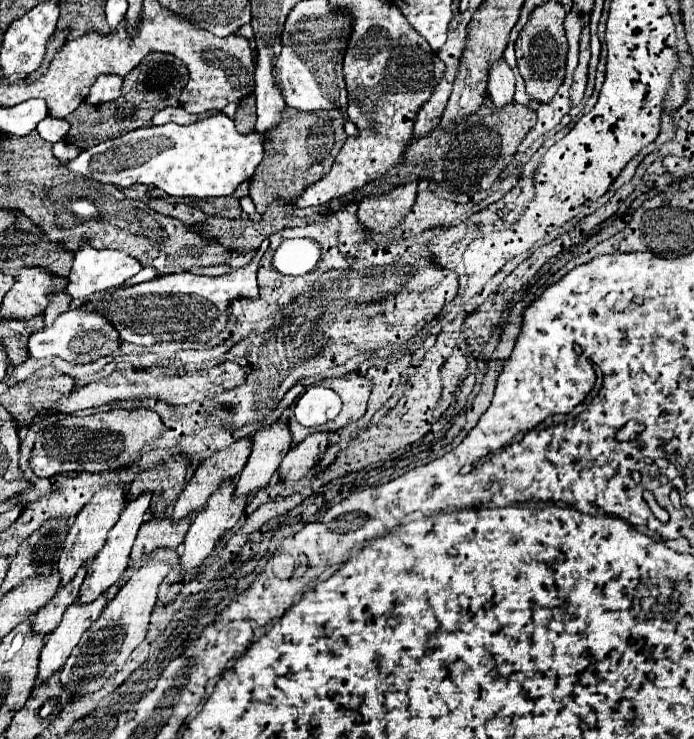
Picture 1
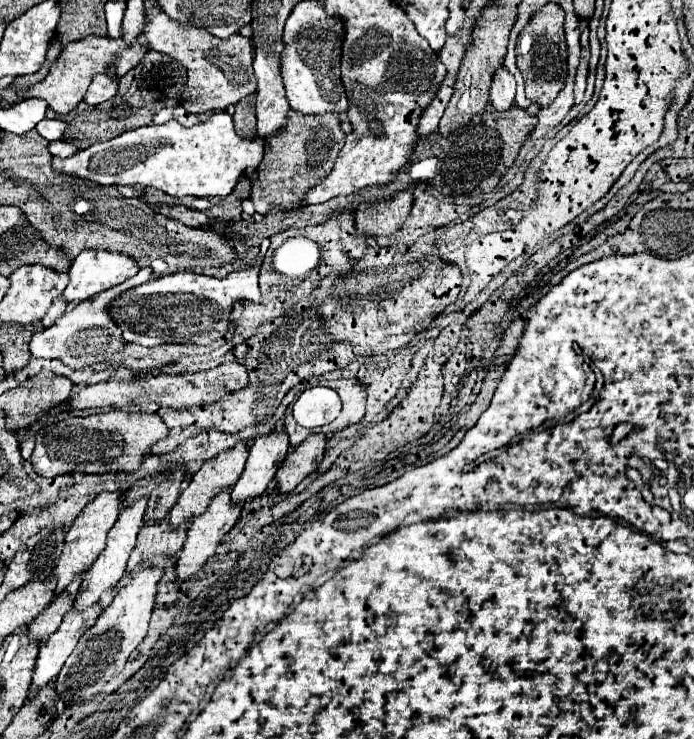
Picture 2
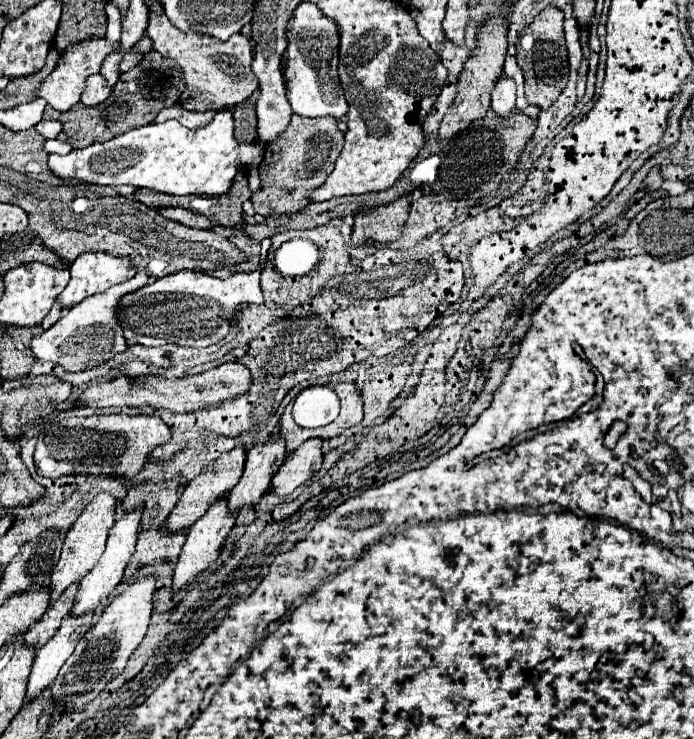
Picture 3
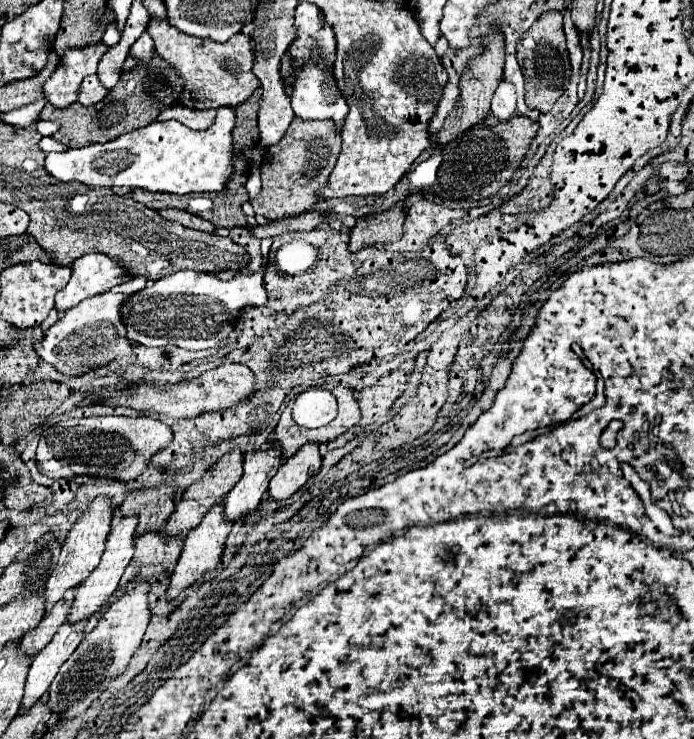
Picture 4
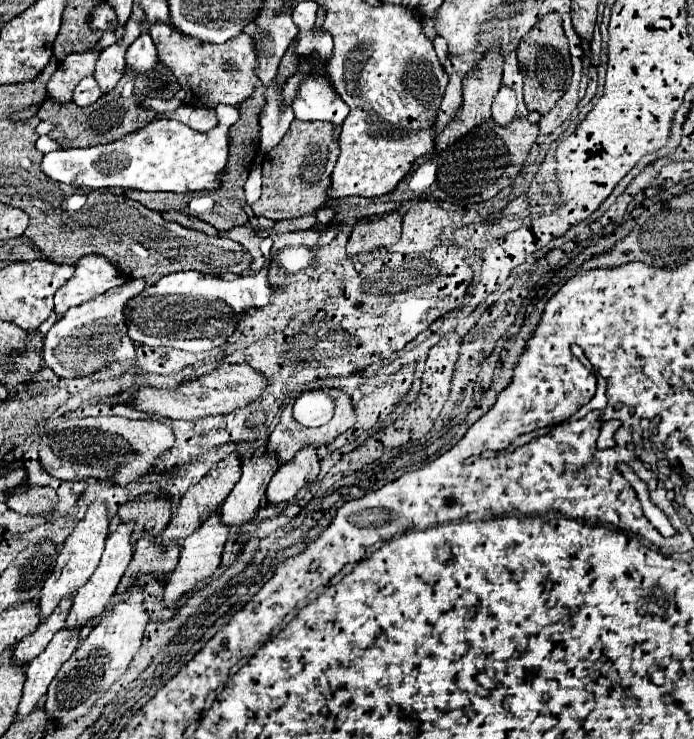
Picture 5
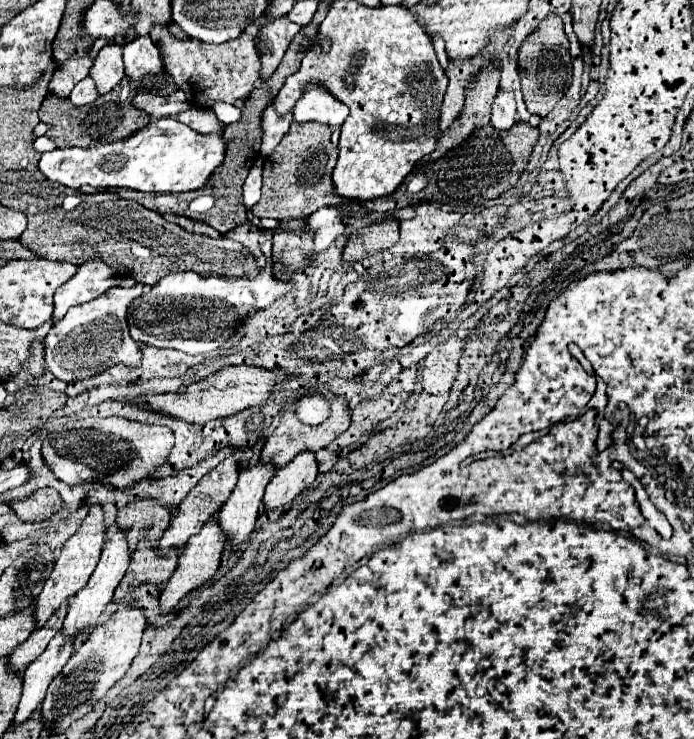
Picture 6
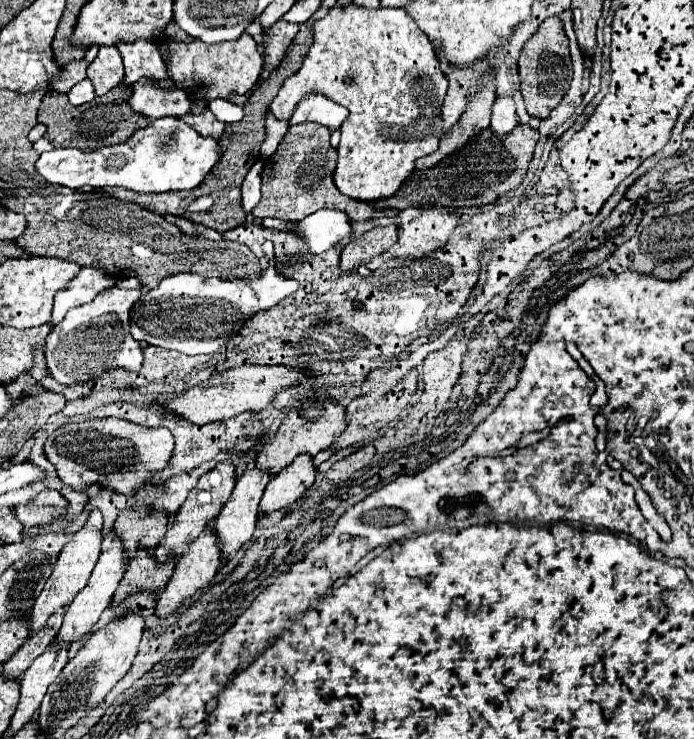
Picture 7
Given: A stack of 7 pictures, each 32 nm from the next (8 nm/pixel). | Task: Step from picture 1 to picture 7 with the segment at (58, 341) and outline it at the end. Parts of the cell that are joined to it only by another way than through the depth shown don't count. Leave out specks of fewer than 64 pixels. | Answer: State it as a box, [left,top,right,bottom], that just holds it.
[46,288,142,384]

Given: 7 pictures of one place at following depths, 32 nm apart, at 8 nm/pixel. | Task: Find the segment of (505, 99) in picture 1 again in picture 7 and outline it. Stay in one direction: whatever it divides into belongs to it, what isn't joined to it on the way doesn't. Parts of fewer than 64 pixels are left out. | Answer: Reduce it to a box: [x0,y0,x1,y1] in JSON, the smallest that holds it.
[490,96,516,134]

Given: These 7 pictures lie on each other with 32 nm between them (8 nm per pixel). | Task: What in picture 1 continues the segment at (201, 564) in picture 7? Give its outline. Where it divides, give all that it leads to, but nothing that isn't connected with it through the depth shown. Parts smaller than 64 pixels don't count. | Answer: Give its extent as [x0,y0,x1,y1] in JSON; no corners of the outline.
[180,482,248,572]

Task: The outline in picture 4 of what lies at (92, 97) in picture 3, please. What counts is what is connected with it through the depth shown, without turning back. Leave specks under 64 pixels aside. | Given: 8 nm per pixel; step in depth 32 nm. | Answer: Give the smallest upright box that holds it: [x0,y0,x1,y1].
[78,76,110,106]

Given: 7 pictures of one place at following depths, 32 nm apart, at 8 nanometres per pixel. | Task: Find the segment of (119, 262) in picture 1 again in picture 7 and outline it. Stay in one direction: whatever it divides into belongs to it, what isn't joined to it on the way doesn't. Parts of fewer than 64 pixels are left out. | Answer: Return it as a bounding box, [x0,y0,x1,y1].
[50,266,116,326]

